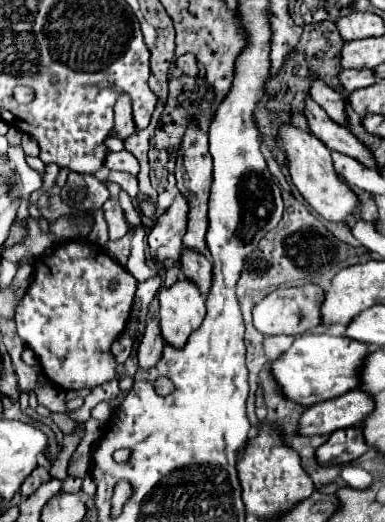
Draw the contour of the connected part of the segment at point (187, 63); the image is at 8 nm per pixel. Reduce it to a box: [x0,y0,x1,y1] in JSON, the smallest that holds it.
[175,54,199,76]

